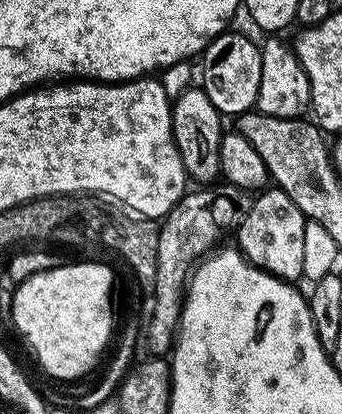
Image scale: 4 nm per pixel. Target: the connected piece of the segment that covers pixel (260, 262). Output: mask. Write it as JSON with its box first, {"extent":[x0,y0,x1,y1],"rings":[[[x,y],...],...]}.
{"extent":[236,187,306,283],"rings":[[[276,187],[266,188],[256,194],[251,211],[242,217],[236,226],[236,248],[255,267],[275,275],[290,283],[302,280],[303,271],[303,231],[306,218],[295,203],[291,203],[291,195]]]}

